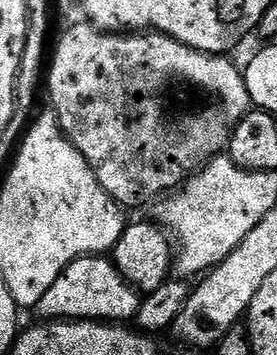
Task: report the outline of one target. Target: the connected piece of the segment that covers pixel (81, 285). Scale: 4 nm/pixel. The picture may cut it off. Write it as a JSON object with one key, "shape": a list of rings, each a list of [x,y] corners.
{"shape":[[[88,255],[71,263],[38,301],[35,314],[44,321],[91,321],[128,325],[135,320],[142,296],[120,274],[111,258]]]}

